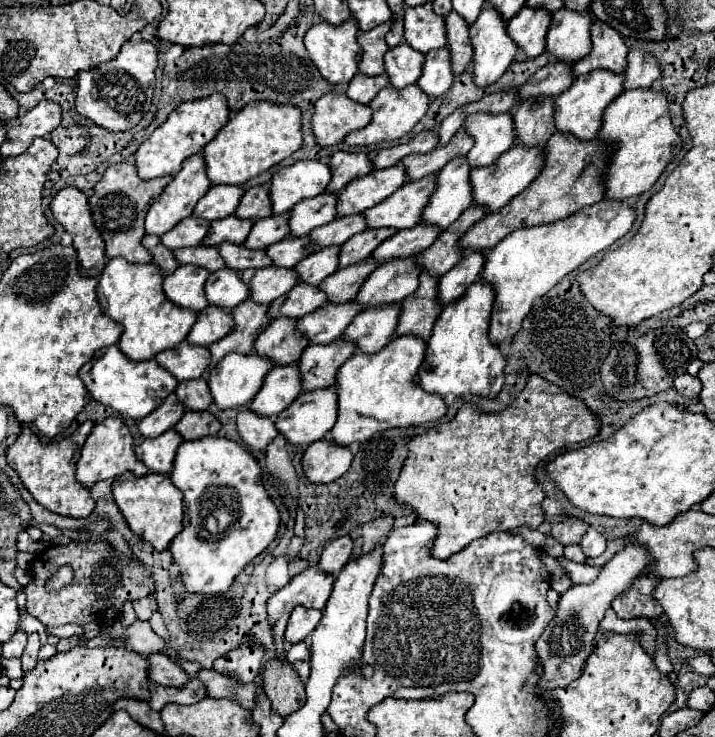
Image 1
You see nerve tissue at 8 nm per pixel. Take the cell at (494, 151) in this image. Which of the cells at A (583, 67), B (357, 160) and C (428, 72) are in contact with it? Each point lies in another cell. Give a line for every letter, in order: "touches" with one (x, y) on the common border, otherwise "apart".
A: apart
B: apart
C: apart

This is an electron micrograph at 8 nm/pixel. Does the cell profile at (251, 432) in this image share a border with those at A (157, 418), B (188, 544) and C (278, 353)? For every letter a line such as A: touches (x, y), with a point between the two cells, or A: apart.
A: apart
B: touches (246, 446)
C: apart

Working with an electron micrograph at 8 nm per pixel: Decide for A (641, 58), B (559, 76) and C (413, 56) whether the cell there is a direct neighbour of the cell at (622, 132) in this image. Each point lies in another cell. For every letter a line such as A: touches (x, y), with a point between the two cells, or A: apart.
A: touches (637, 88)
B: apart
C: apart

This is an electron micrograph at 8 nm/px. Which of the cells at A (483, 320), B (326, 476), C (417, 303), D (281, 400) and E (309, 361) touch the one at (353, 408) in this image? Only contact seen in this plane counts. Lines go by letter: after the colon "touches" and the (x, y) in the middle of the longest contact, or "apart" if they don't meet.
A: touches (418, 376)
B: touches (339, 444)
C: touches (412, 335)
D: apart
E: touches (341, 366)

